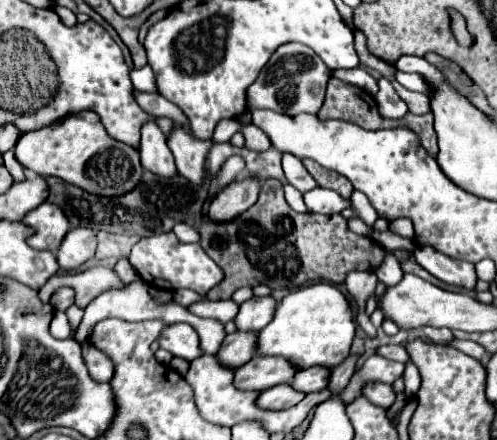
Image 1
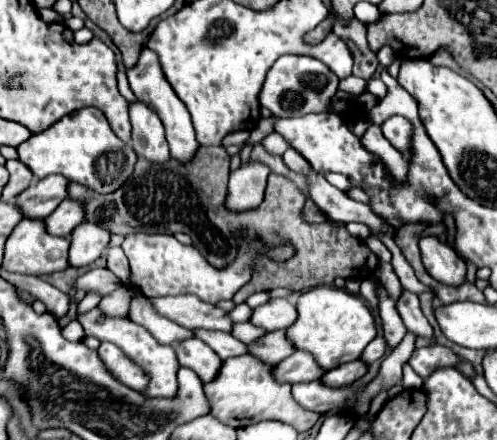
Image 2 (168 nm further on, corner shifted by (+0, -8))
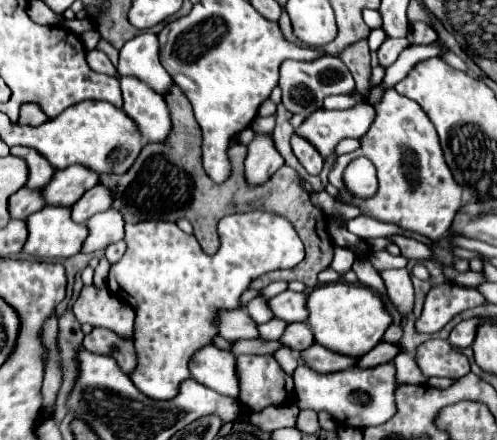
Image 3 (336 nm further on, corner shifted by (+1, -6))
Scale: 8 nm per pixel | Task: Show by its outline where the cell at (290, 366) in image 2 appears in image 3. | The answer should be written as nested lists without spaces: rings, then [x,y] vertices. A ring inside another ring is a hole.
[[[321,344],[309,346],[303,354],[299,354],[299,358],[305,360],[309,366],[313,366],[313,370],[321,370],[321,372],[347,370],[347,368],[351,368],[359,362],[359,358],[345,356],[345,354],[335,354],[333,350],[325,348]]]

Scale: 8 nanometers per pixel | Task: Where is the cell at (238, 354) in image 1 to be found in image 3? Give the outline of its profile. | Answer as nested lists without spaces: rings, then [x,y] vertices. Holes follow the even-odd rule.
[[[293,322],[287,326],[281,342],[285,342],[285,346],[297,352],[297,350],[305,350],[307,346],[315,344],[315,338],[313,338],[311,328],[305,322]]]

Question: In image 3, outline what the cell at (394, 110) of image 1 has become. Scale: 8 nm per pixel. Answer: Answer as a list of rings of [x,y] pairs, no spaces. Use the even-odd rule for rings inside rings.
[[[385,88],[381,100],[375,104],[375,120],[371,128],[359,138],[359,142],[361,146],[357,150],[337,156],[329,172],[329,182],[341,188],[341,174],[345,166],[357,156],[369,158],[377,168],[379,192],[369,198],[369,202],[353,204],[363,208],[365,214],[375,220],[393,222],[431,240],[441,240],[447,234],[453,216],[461,208],[461,188],[453,180],[453,174],[443,160],[437,132],[423,114],[421,106],[397,94],[395,88]]]

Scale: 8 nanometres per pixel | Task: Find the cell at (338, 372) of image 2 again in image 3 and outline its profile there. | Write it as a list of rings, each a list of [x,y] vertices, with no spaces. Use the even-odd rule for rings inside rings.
[[[379,342],[369,354],[365,354],[365,356],[359,358],[359,366],[377,366],[377,364],[391,362],[399,352],[401,352],[401,346],[399,344]]]

